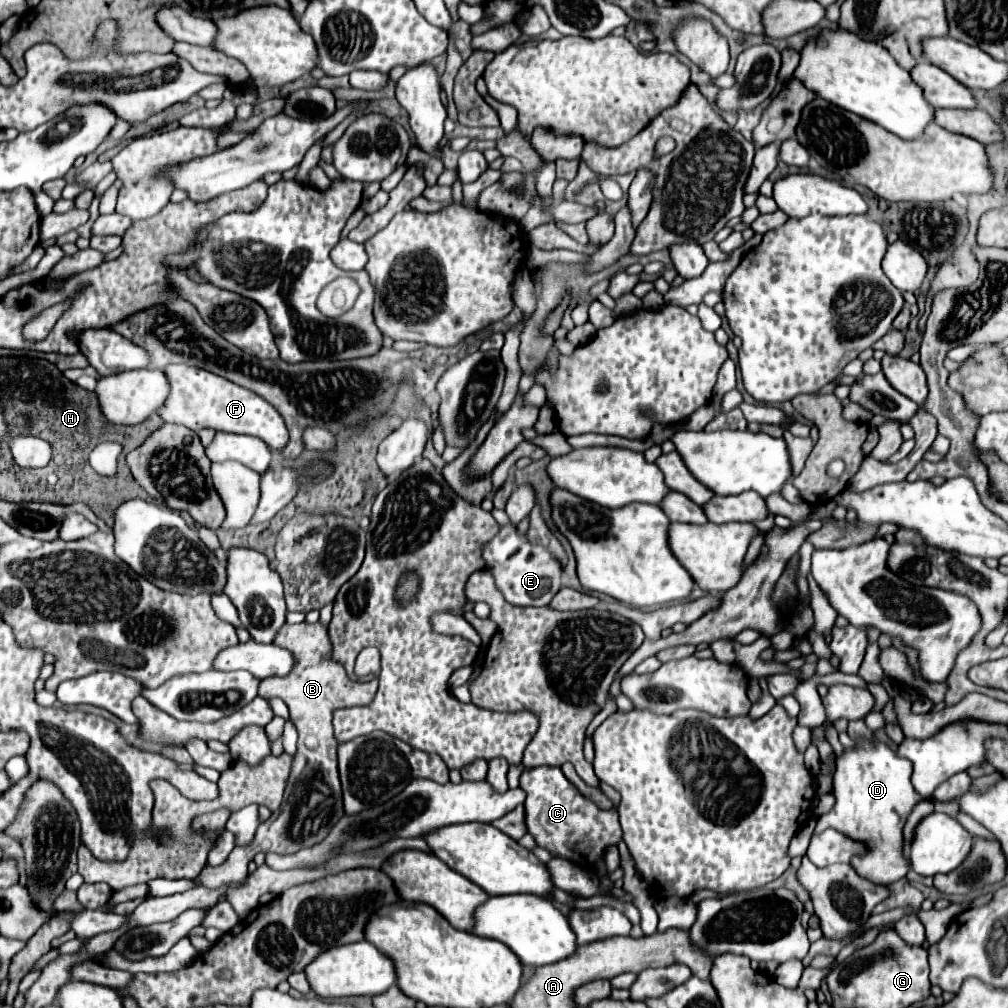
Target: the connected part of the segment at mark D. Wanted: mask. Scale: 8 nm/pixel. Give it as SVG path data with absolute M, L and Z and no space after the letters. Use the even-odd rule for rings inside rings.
M858 738L852 748L844 748L842 756L836 760L834 772L834 808L818 818L814 834L824 832L826 828L836 828L850 838L858 838L870 846L866 858L856 858L852 866L864 878L870 878L876 884L892 884L904 878L910 870L910 862L902 858L902 828L912 812L912 808L928 800L920 796L912 786L912 764L906 758L900 758L894 748L876 738Z

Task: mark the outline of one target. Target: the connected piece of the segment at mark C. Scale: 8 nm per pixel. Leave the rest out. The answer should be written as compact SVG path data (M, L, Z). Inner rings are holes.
M538 766L524 768L520 776L520 788L526 792L526 826L536 838L538 846L544 846L554 856L572 860L584 868L592 868L594 862L606 852L610 844L618 844L622 832L618 814L614 810L600 810L594 802L586 800L562 774L560 768Z

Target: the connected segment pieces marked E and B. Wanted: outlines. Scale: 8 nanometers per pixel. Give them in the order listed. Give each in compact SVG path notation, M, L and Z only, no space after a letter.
M514 522L500 526L498 534L482 546L482 558L486 564L484 568L496 582L496 588L514 606L546 606L562 586L564 568L558 558L546 546L530 544L526 534L518 534L518 526Z
M300 622L286 624L282 634L278 634L278 642L282 648L288 648L298 658L298 666L294 674L284 678L270 676L260 682L260 696L272 698L278 696L286 702L290 710L290 720L298 730L298 752L294 756L290 784L284 792L284 802L280 810L276 810L266 822L256 830L254 840L248 846L236 846L230 852L222 866L206 866L202 874L196 878L200 886L224 886L226 882L242 882L248 876L248 862L254 860L258 852L274 852L274 854L294 854L306 846L318 844L330 832L330 826L338 822L344 814L342 810L342 790L338 780L338 764L336 750L338 742L332 732L332 710L346 706L363 706L372 702L378 690L378 682L357 682L350 680L340 664L332 664L328 660L330 640L328 626L322 622Z

